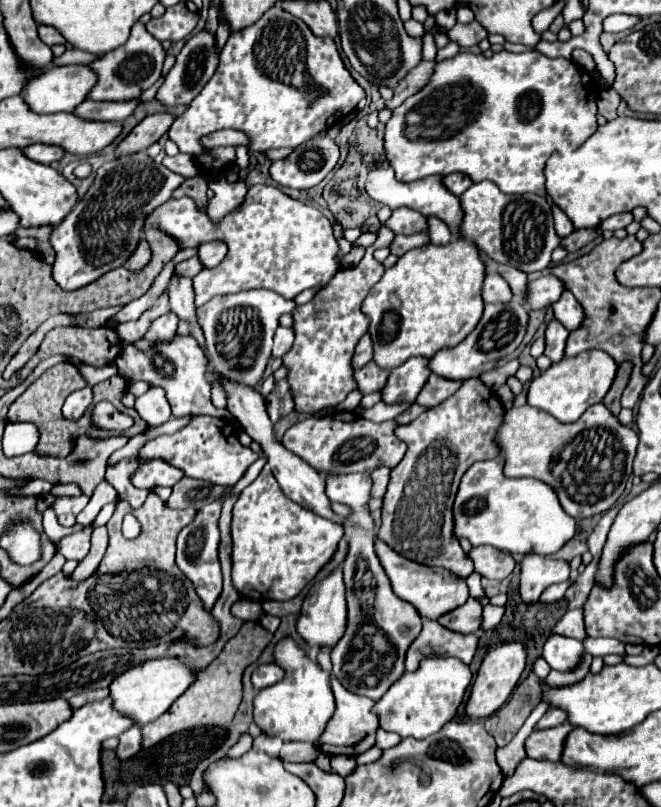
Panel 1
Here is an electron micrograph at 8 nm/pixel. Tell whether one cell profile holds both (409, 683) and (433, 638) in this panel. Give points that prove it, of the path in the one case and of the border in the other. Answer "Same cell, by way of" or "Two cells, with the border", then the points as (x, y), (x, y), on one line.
Two cells, with the border (405, 671), (416, 672), (417, 667), (420, 667), (421, 661), (429, 657), (457, 658), (466, 666), (469, 666)

